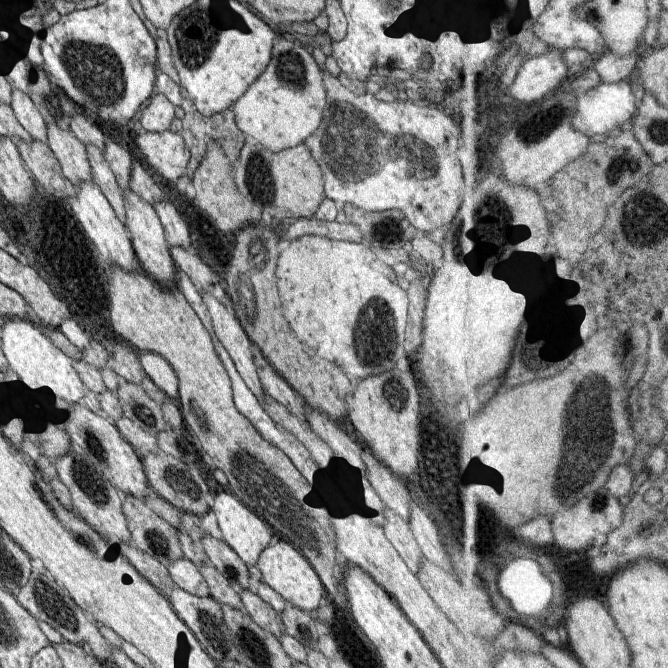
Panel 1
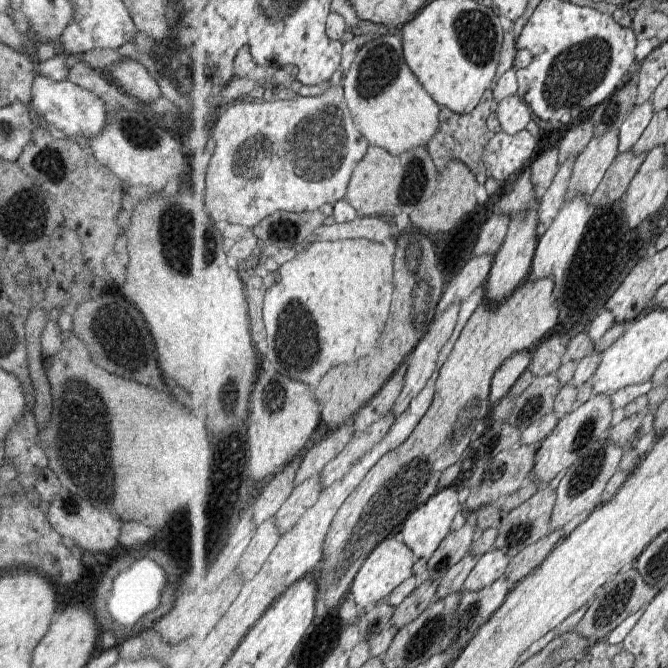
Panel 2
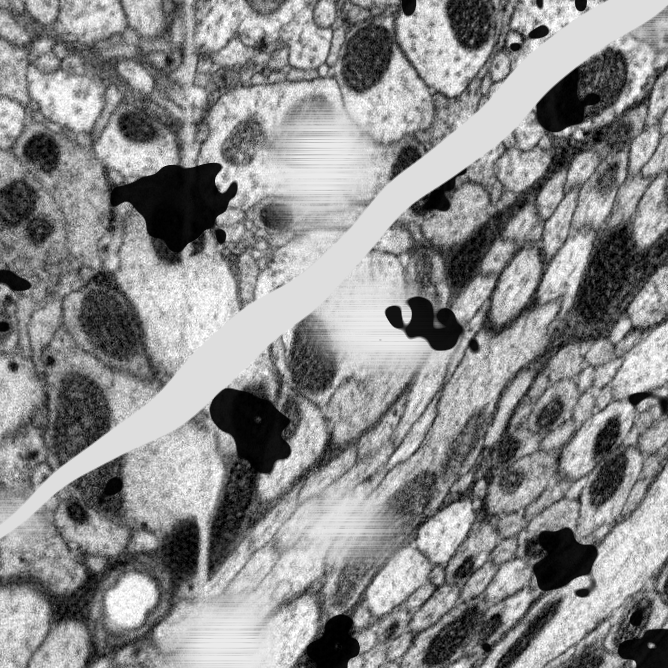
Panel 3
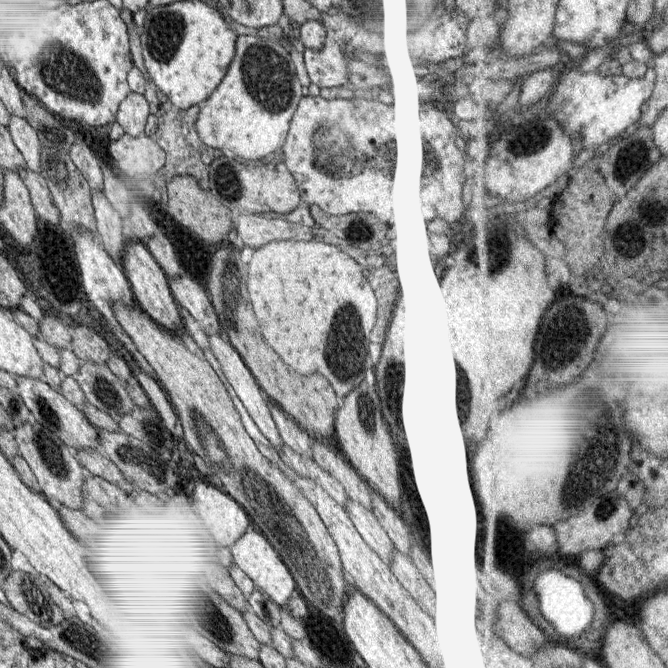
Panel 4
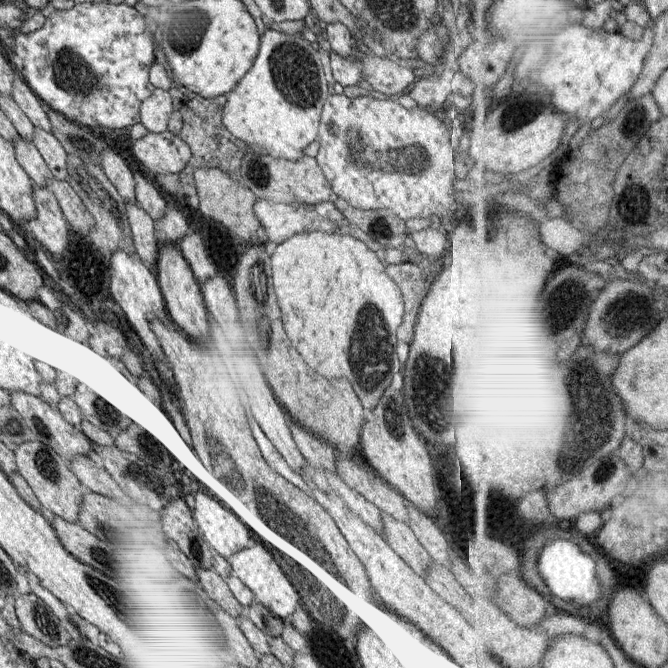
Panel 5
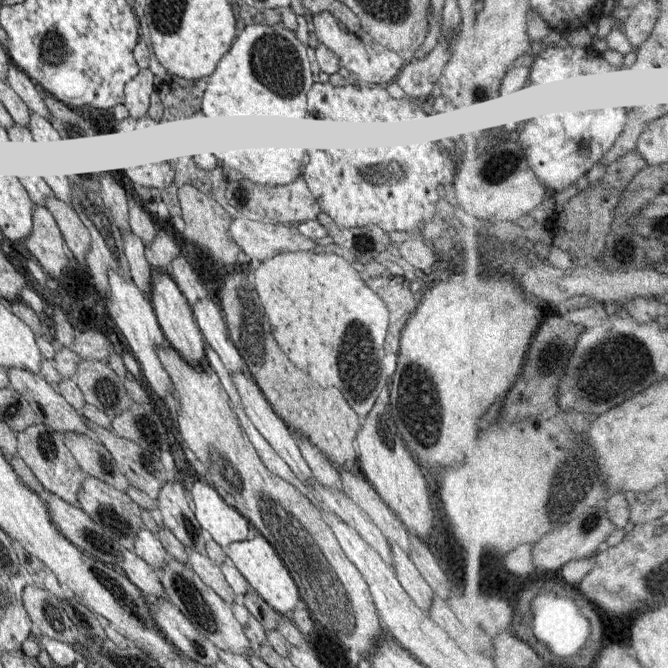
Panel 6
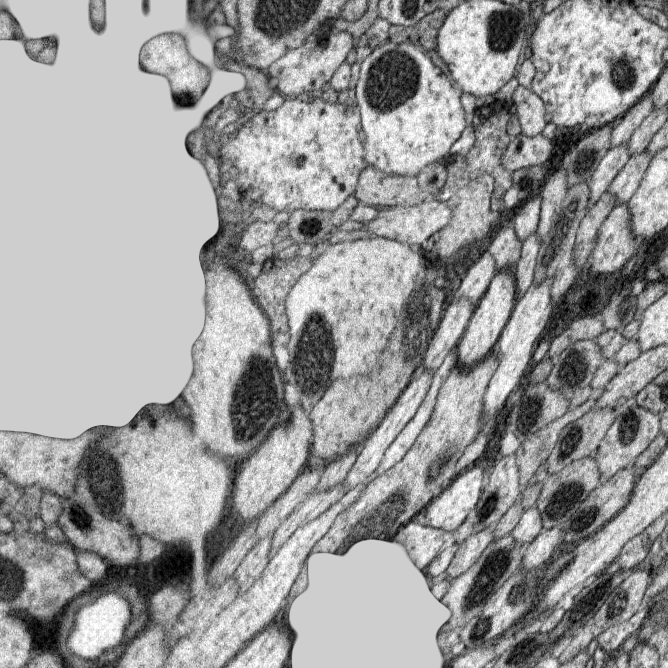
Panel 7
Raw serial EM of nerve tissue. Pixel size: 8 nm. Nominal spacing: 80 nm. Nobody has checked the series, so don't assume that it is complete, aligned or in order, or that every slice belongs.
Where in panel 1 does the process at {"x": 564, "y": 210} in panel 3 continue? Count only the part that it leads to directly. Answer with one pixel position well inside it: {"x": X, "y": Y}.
{"x": 102, "y": 173}

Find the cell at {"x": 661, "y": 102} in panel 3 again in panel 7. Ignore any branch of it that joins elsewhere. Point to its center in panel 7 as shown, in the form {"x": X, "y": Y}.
{"x": 623, "y": 128}

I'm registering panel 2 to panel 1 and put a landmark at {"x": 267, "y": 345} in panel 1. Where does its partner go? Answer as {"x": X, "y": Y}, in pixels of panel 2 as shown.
{"x": 400, "y": 345}

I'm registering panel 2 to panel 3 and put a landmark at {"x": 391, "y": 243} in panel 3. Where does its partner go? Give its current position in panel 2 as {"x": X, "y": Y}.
{"x": 383, "y": 233}

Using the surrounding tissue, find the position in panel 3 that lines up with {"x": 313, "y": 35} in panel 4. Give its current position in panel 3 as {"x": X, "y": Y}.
{"x": 326, "y": 17}

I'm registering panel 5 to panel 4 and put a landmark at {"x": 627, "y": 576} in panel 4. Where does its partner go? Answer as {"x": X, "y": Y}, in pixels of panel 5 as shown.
{"x": 628, "y": 536}

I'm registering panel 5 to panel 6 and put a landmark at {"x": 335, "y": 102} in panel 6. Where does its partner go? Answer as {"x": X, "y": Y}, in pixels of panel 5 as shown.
{"x": 348, "y": 113}

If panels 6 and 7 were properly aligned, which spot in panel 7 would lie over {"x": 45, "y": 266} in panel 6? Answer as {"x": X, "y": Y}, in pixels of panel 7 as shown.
{"x": 624, "y": 255}

